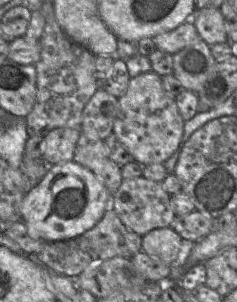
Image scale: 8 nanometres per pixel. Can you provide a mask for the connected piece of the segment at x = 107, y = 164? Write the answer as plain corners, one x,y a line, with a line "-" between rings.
81,132
73,161
90,170
112,196
119,189
121,167
111,160
104,141
90,141

